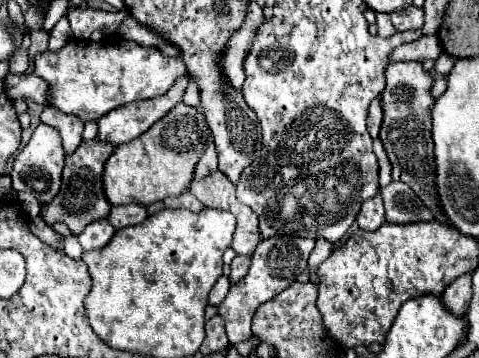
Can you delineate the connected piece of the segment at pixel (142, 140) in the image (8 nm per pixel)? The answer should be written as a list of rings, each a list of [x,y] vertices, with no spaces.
[[[177,104],[167,116],[157,120],[139,138],[121,144],[109,156],[103,172],[103,188],[107,200],[117,204],[153,204],[167,196],[179,196],[193,180],[195,164],[207,144],[207,122],[199,108]]]

